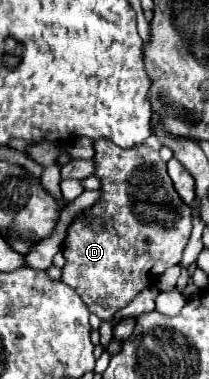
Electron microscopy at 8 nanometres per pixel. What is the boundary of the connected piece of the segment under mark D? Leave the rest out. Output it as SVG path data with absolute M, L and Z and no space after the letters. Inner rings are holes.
M95 139L93 147L93 175L101 181L101 199L87 211L83 211L69 227L69 233L61 245L65 257L61 281L77 291L77 295L83 299L83 303L93 315L103 321L113 321L119 309L129 305L137 297L137 293L151 285L151 275L161 275L167 267L177 265L181 261L183 247L191 237L193 215L191 207L183 203L179 193L175 191L173 181L167 173L167 165L157 151L149 149L147 145L121 149L109 139ZM89 221L101 223L101 229L95 231Z

